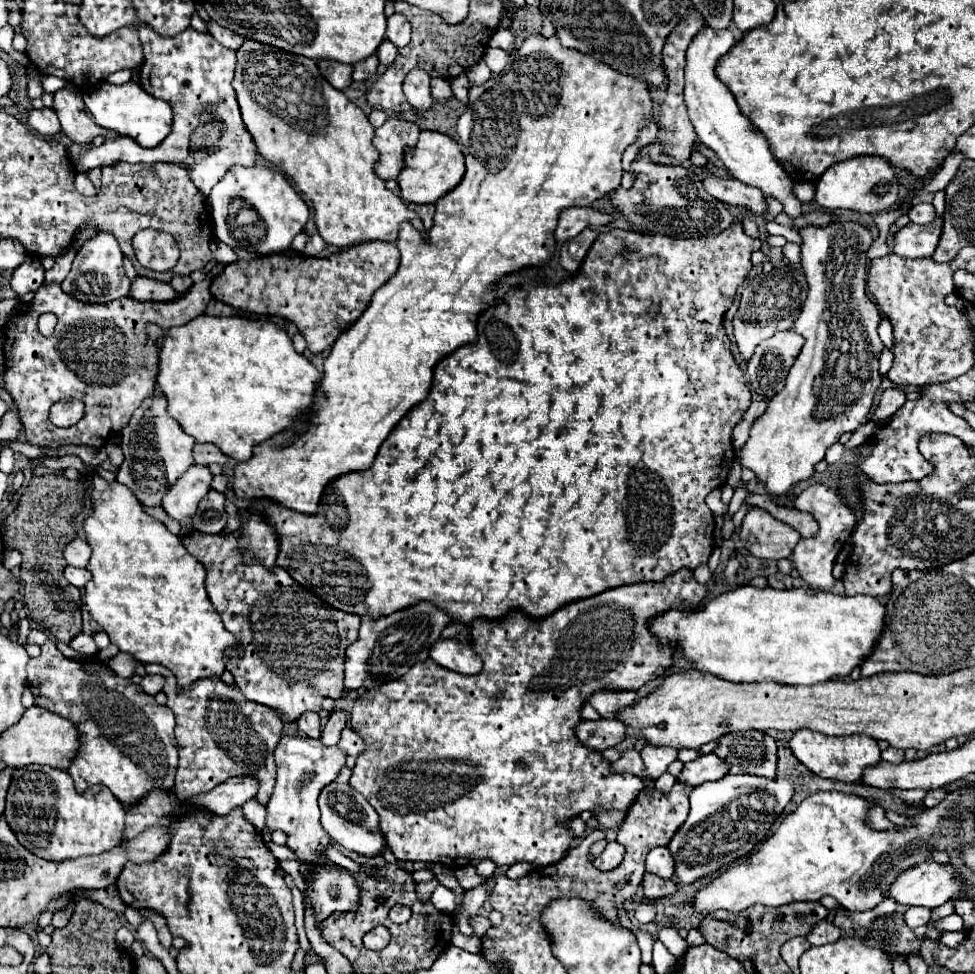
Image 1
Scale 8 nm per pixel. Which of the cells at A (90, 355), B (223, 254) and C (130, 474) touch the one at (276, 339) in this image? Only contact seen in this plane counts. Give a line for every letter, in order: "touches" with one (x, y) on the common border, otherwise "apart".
A: touches (157, 368)
B: apart
C: touches (182, 428)

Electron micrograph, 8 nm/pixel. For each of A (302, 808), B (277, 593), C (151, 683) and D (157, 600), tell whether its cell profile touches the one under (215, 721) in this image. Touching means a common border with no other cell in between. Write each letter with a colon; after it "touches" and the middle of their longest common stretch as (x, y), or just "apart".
A: touches (275, 769)
B: touches (260, 702)
C: touches (160, 675)
D: touches (175, 675)

